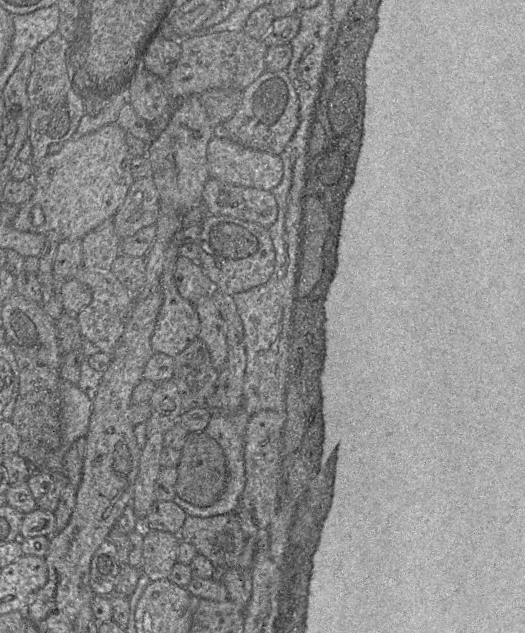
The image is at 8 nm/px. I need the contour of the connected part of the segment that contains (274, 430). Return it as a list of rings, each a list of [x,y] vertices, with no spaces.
[[[262,410],[253,414],[245,433],[246,485],[233,512],[212,516],[187,515],[179,532],[180,538],[191,542],[218,570],[251,567],[255,552],[269,552],[275,558],[282,555],[281,509],[281,438],[285,411]]]

